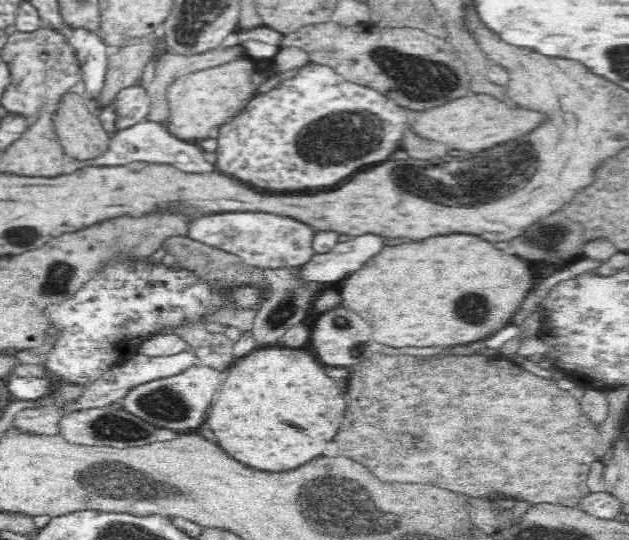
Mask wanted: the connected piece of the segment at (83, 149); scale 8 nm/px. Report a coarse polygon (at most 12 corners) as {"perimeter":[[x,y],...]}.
{"perimeter":[[78,93],[54,108],[57,141],[69,160],[108,152],[111,134]]}

